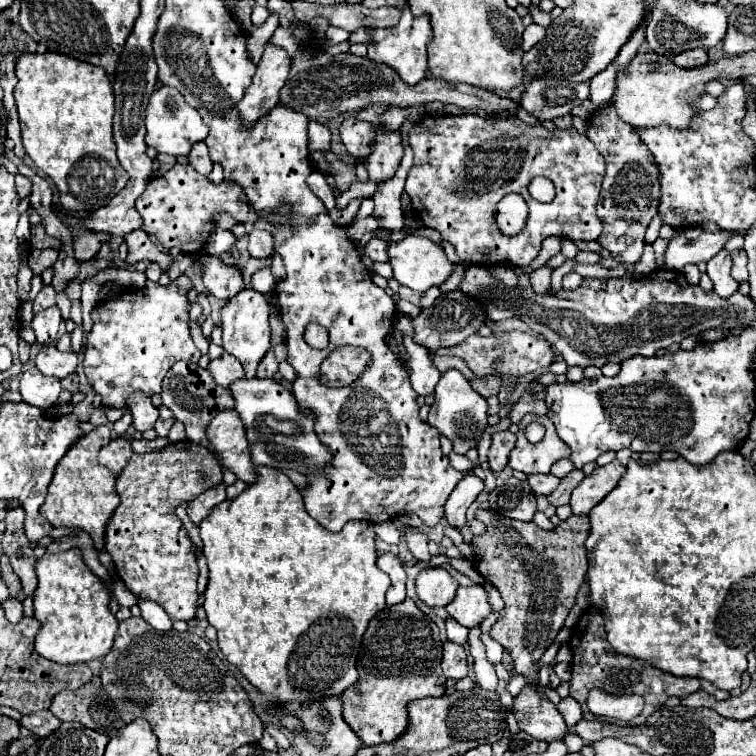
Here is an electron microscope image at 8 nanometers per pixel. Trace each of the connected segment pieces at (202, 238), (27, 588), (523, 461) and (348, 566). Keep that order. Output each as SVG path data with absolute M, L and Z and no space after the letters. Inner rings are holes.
M175 163L167 173L149 179L143 195L135 203L135 209L143 217L147 235L157 239L163 249L177 247L187 255L195 255L203 251L211 229L215 227L213 217L217 213L231 213L239 219L239 223L245 223L249 215L249 205L241 201L243 195L245 193L241 191L241 187L235 187L235 183L223 181L221 185L213 185L191 165Z
M11 507L5 517L5 533L3 533L3 553L9 557L13 571L23 583L25 595L33 595L37 587L37 575L35 575L35 553L33 547L25 535L25 509L23 507Z
M525 415L521 419L515 449L509 455L509 467L523 471L527 475L529 473L549 473L553 463L557 463L563 457L569 457L569 447L565 447L565 443L561 443L561 439L557 439L555 427L547 417L539 417L539 423L547 429L545 437L535 445L527 441L525 427L533 419L535 419L533 415Z
M259 467L257 471L259 471L257 483L249 485L237 499L219 503L211 511L211 515L199 525L201 539L203 539L203 551L205 551L207 565L209 565L209 585L205 591L205 605L203 605L207 611L207 621L209 621L209 625L213 625L217 629L219 649L223 651L227 661L233 663L257 691L261 691L265 697L269 697L269 701L273 701L273 703L297 701L303 705L317 697L319 699L339 697L345 689L349 689L359 679L355 663L357 663L357 653L361 647L363 633L365 633L369 621L379 611L385 609L385 593L391 585L389 577L375 565L375 561L377 561L375 543L373 543L375 529L371 523L365 523L365 521L349 521L345 525L345 529L339 533L327 531L305 511L301 493L297 491L293 481L285 473L281 473L279 469L273 469L273 467Z

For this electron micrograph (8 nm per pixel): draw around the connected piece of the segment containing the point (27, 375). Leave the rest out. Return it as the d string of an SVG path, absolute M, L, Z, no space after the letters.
M31 367L21 375L21 397L29 405L49 409L57 401L59 393L61 393L59 379L41 375L37 367Z

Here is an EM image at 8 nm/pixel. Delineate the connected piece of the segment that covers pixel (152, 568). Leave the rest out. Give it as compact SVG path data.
M189 441L169 443L155 453L135 453L117 475L121 505L107 525L105 549L127 589L139 599L157 601L173 621L189 621L195 617L199 575L195 547L175 509L219 483L223 483L223 473L213 453Z

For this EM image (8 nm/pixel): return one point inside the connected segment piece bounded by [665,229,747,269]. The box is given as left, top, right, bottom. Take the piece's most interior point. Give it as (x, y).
(681, 250)

